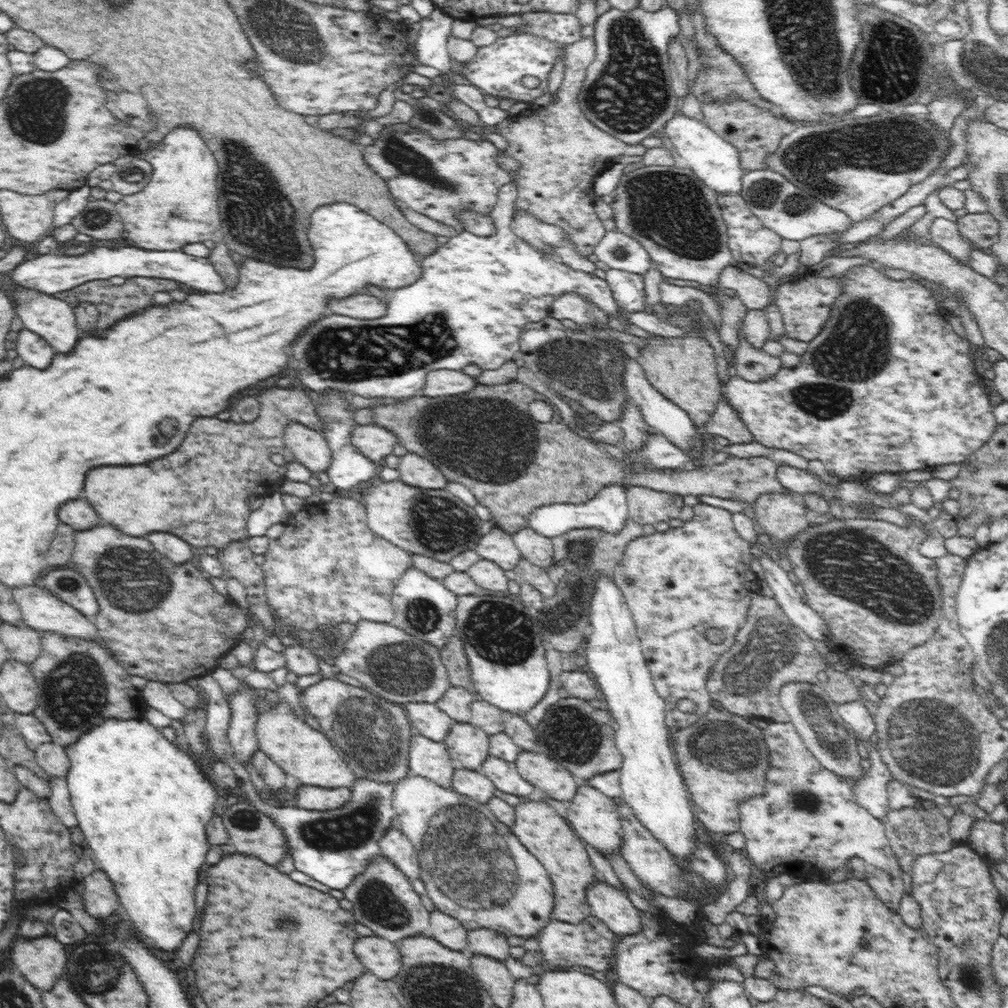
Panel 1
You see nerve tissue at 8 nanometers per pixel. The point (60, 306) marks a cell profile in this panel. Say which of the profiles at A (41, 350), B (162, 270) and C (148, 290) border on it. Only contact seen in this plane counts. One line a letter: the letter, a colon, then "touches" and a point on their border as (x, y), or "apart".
A: touches (43, 338)
B: touches (33, 289)
C: touches (63, 300)

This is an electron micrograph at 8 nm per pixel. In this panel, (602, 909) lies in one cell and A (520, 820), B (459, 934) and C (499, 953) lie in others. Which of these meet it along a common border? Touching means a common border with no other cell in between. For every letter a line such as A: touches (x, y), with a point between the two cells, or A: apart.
A: touches (586, 898)
B: apart
C: apart

